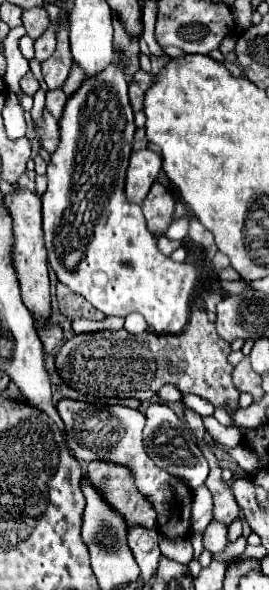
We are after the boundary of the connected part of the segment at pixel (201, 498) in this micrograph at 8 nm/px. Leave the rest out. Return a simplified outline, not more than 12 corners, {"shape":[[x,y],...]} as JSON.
{"shape":[[206,486],[194,490],[192,532],[212,522],[212,494]]}

